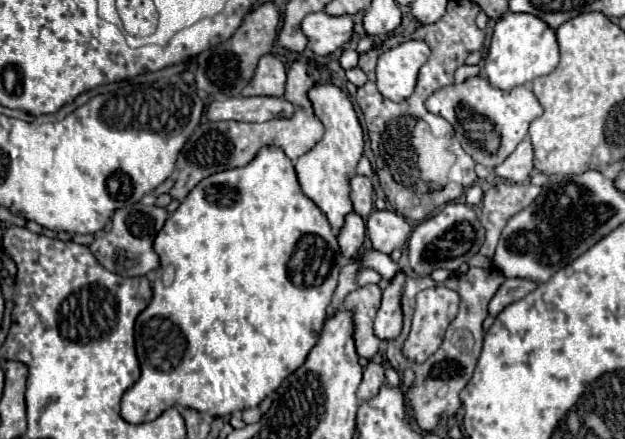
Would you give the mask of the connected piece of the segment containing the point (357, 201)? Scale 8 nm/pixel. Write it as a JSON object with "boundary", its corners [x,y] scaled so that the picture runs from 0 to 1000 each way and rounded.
{"boundary":[[[570,399],[560,417],[563,426],[563,462],[566,462],[566,481],[586,499],[595,476],[598,476],[598,431],[595,431],[595,412],[589,403],[579,403],[579,399]]]}

